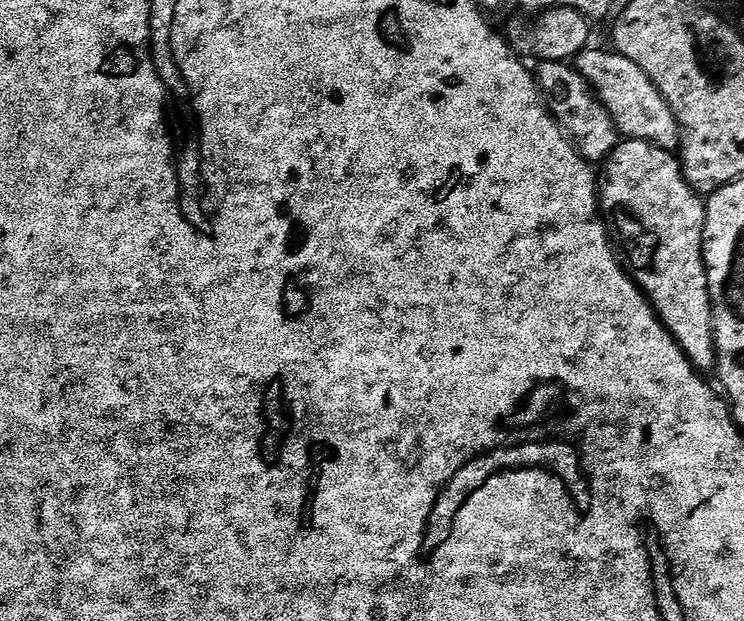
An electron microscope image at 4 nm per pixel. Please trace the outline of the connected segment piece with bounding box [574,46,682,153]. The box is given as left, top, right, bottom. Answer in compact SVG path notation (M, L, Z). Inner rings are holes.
M589 46L576 55L574 67L582 74L582 78L586 78L606 110L610 110L614 126L621 137L629 140L650 140L653 144L660 145L662 150L671 153L679 149L682 129L678 118L674 110L670 110L666 98L662 98L656 83L646 74L646 70L642 70L642 66L630 62L630 58L626 58L621 52L607 52L604 48Z

